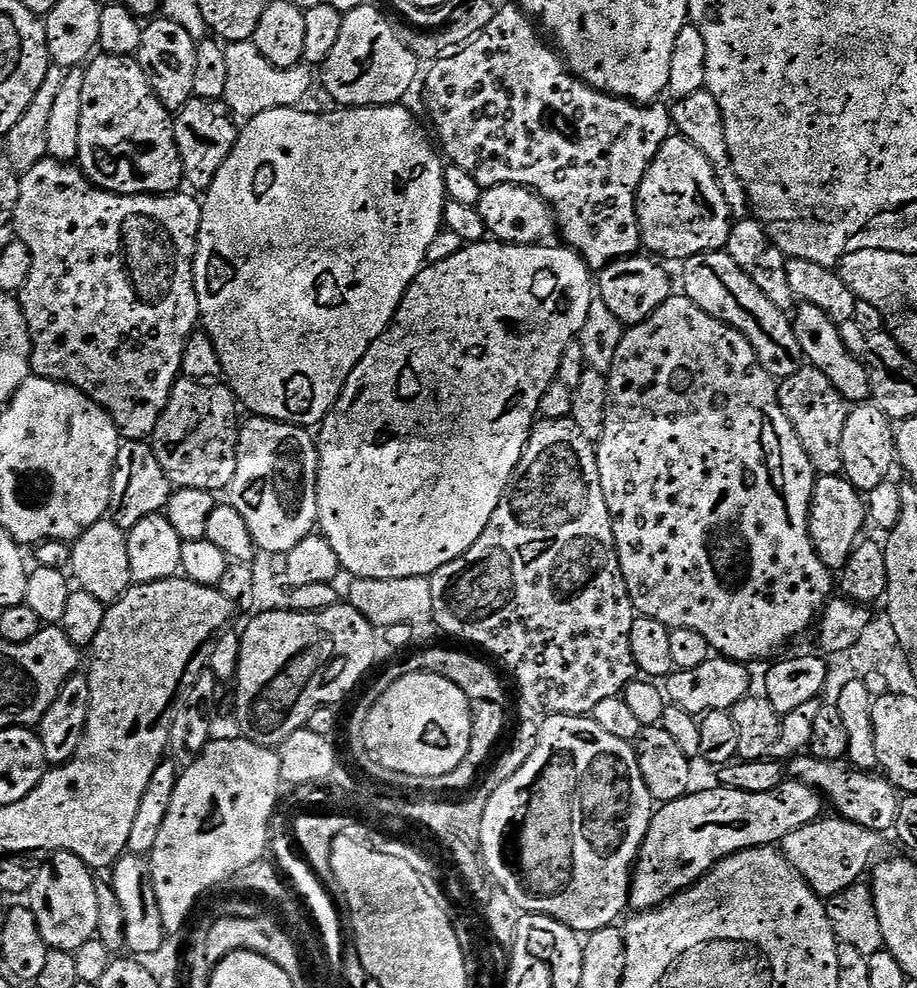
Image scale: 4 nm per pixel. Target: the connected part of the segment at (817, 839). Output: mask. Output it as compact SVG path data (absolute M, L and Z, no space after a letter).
M835 819L815 820L813 824L794 830L782 842L783 854L792 864L791 871L801 876L813 892L824 898L848 887L850 881L859 881L863 877L860 875L864 871L865 875L873 865L872 858L882 840L881 833L858 826L853 820Z

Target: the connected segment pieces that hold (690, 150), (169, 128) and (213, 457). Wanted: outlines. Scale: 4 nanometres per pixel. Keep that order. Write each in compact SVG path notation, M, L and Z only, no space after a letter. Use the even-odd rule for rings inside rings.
M679 134L669 135L660 148L660 153L654 158L640 187L639 209L643 243L647 251L657 257L669 256L672 260L683 262L689 256L697 256L703 252L718 252L728 247L734 217L726 202L726 194L722 190L720 180L716 177L706 154L702 154L698 146L694 146Z
M97 55L87 65L81 102L78 164L96 187L120 196L155 196L175 193L185 183L184 159L173 113L160 99L139 59ZM114 160L126 166L120 170L120 166L112 166Z
M177 379L154 433L155 454L176 488L219 493L231 485L240 461L240 412L242 405L227 383Z

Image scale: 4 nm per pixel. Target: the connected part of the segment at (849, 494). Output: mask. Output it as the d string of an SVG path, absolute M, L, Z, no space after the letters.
M820 476L812 496L812 510L809 517L809 528L812 544L824 565L833 570L843 570L851 559L852 553L861 543L864 535L864 524L869 523L865 497L848 481L848 477Z

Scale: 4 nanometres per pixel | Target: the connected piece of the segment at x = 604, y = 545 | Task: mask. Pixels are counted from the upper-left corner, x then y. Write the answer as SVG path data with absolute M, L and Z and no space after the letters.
M541 419L533 427L532 436L524 448L522 458L512 475L512 483L508 486L498 510L490 518L486 530L454 562L442 566L430 577L432 585L431 619L448 636L457 636L460 640L469 640L480 648L500 656L500 660L512 671L516 684L520 687L520 696L532 708L537 708L544 714L555 714L558 716L586 716L592 713L594 706L605 698L614 698L621 695L629 683L637 679L638 669L634 662L634 650L630 650L630 630L634 626L638 615L636 607L632 605L628 597L628 584L620 569L620 559L616 549L616 539L612 529L612 519L608 513L608 507L602 494L600 485L600 471L596 461L597 445L586 434L582 434L581 427L577 426L572 419L546 420Z

